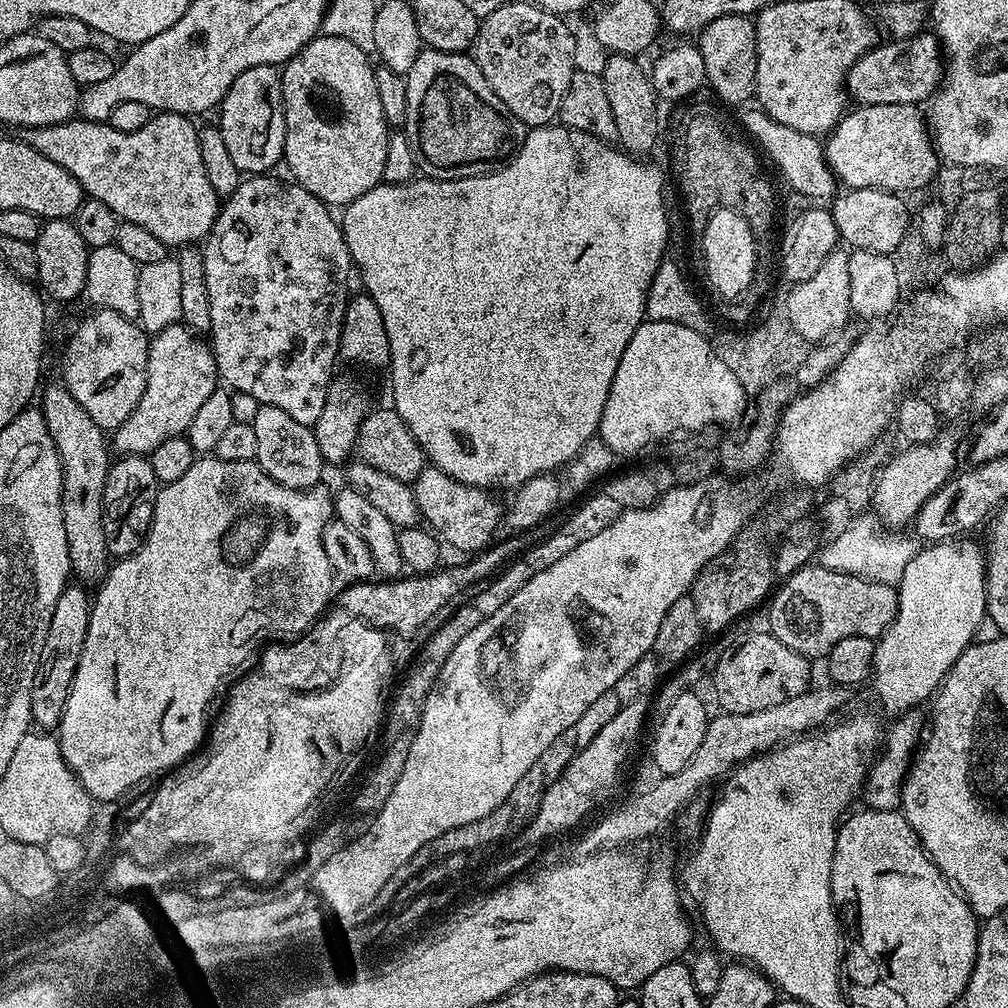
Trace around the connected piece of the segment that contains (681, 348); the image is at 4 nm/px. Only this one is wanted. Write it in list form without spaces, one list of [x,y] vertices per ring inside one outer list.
[[[645,319],[638,330],[634,330],[634,338],[630,338],[630,346],[626,346],[622,362],[618,362],[610,394],[602,410],[598,436],[617,457],[632,456],[658,443],[660,439],[659,444],[665,438],[683,432],[689,434],[711,429],[711,424],[738,423],[744,416],[744,393],[746,387],[742,380],[716,355],[707,335],[675,322]]]

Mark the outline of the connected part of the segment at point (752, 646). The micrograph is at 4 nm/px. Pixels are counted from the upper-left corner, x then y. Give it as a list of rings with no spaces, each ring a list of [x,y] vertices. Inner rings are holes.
[[[761,630],[757,636],[742,641],[717,666],[714,683],[719,707],[725,712],[750,714],[754,710],[766,710],[766,706],[778,706],[778,702],[809,691],[813,681],[812,668],[808,664],[811,664],[809,657],[782,646],[771,632]]]

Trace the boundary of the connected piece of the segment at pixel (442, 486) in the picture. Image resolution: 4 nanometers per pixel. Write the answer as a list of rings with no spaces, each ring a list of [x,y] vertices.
[[[426,466],[422,474],[412,484],[412,493],[418,502],[418,510],[423,523],[445,545],[457,548],[464,554],[479,554],[493,543],[492,535],[496,527],[502,524],[502,508],[496,505],[491,491],[483,488],[472,488],[469,484],[450,478],[445,472],[435,466]]]

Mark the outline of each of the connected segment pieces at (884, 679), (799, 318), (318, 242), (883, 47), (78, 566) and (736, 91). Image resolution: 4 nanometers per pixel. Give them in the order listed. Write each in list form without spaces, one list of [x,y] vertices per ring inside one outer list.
[[[972,538],[941,540],[921,547],[912,557],[910,566],[902,574],[898,591],[898,614],[894,622],[876,640],[876,696],[884,703],[884,708],[892,714],[904,714],[915,704],[927,701],[944,682],[944,677],[958,662],[958,658],[968,649],[968,645],[977,639],[976,627],[985,623],[986,582],[984,566],[986,552],[983,547],[976,548]]]
[[[844,250],[832,252],[810,274],[810,278],[793,283],[792,293],[787,293],[786,299],[789,308],[790,322],[804,342],[821,342],[829,339],[841,331],[844,324],[849,323],[853,315],[850,306],[850,270],[848,269],[849,253]]]
[[[252,174],[241,179],[238,190],[223,201],[212,231],[208,233],[202,244],[205,264],[205,284],[210,302],[210,347],[216,359],[217,377],[232,392],[251,394],[259,404],[278,406],[278,410],[286,410],[290,418],[309,426],[315,426],[322,414],[322,406],[326,406],[328,387],[332,385],[334,373],[332,367],[338,364],[340,355],[340,331],[344,321],[344,311],[350,299],[348,292],[348,271],[353,271],[352,256],[344,241],[344,229],[331,216],[329,205],[310,194],[302,185],[289,182],[287,179],[275,180],[272,174]]]
[[[921,34],[911,36],[909,40],[889,39],[888,44],[877,43],[867,54],[854,62],[848,71],[848,83],[846,91],[857,105],[866,104],[915,104],[923,105],[936,95],[937,88],[940,87],[944,79],[944,69],[946,67],[946,53],[939,40],[932,34]]]
[[[56,382],[46,388],[43,389],[44,401],[39,401],[38,407],[44,413],[62,466],[62,522],[66,526],[71,575],[85,585],[96,586],[108,575],[110,567],[106,530],[102,526],[102,494],[106,490],[110,444],[105,429],[99,428],[94,418],[74,402],[70,390],[63,383]]]
[[[746,16],[714,18],[698,33],[698,47],[702,63],[706,65],[705,81],[716,91],[720,100],[728,104],[751,101],[756,90],[756,26]]]

